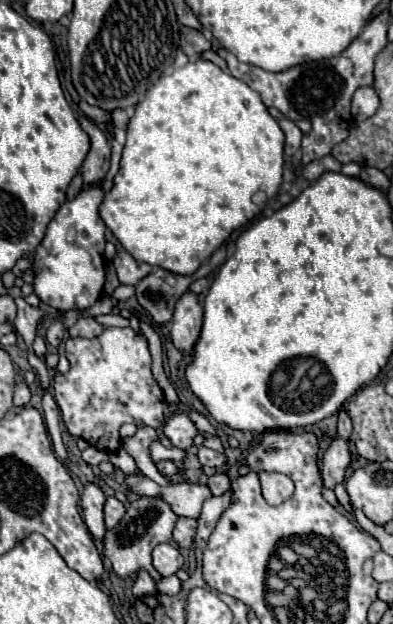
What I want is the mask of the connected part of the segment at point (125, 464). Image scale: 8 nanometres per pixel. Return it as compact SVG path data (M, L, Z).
M120 447L116 453L110 453L110 463L116 467L116 469L120 469L120 471L124 471L126 475L132 475L132 473L138 473L138 467L136 467L136 461Z

